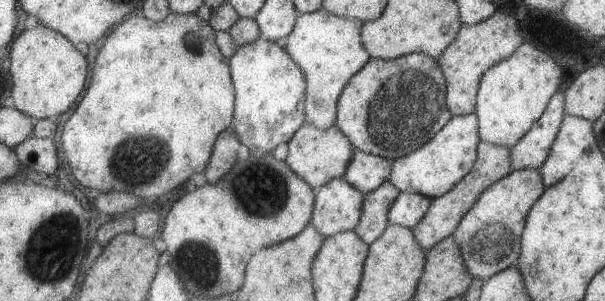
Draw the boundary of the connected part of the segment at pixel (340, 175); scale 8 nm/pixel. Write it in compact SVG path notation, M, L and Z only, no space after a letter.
M311 123L302 124L287 144L289 146L287 164L291 165L297 176L302 177L308 185L316 189L330 180L343 179L354 154L354 145L335 124L326 129L315 128Z

